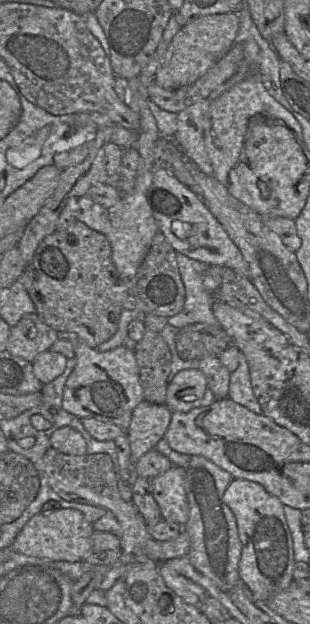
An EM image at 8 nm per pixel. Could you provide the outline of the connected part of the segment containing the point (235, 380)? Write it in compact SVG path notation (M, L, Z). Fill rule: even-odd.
M239 352L237 369L230 373L228 398L246 407L253 413L263 413L262 407L253 393L248 362L241 352Z

